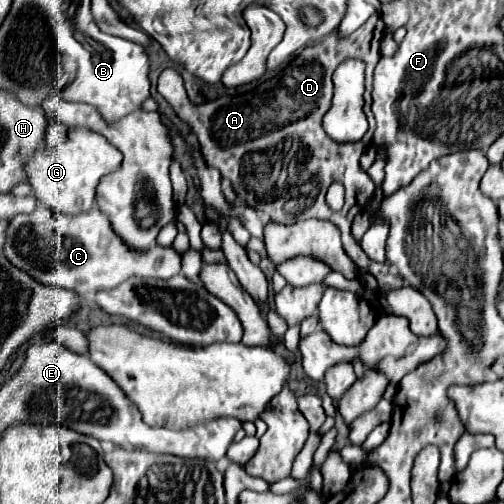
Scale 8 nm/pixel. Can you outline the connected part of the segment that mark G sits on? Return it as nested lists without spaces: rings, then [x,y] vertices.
[[[72,127],[68,131],[66,143],[58,145],[56,149],[36,149],[36,153],[26,159],[24,171],[40,203],[50,207],[54,213],[80,213],[82,209],[94,207],[94,195],[100,177],[118,169],[120,161],[122,153],[104,137],[86,127]]]

